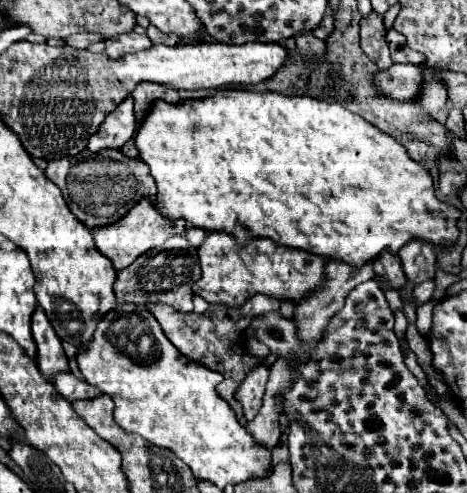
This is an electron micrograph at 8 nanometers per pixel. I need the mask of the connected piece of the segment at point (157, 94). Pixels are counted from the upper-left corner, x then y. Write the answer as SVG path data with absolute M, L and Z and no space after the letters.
M152 83L138 85L138 89L134 89L132 93L132 99L134 99L134 115L136 115L138 125L142 125L144 117L148 115L148 111L152 109L156 101L166 101L166 103L182 101L176 89L166 89L164 85L152 85Z

